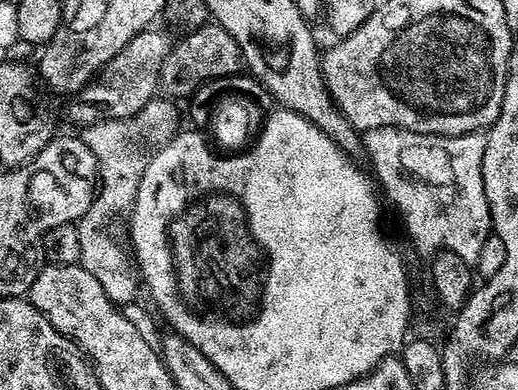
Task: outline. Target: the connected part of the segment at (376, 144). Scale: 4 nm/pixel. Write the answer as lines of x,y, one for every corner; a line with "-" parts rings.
386,126
385,128
371,128
370,131
363,133
362,136
362,152
366,157
368,155
368,160
372,163
372,168
376,171
375,179
378,181
380,179
379,187
382,189
384,187
384,192
388,195
388,200
393,204
394,207
400,211
400,216
404,219
404,228
406,231
412,235
412,240
416,243
416,248
420,252
428,252
428,254
435,254
442,250
453,251
455,254
458,254
459,257
464,258
469,262
476,262
479,258
479,251
482,250
483,244
486,242
489,236
493,235
492,231
492,219
490,218
490,210
488,209
488,203
486,202
486,194
484,193
484,183
482,182
482,154
486,150
486,135
483,131
478,132
467,132
466,134
462,134
461,136
435,136
434,134
426,134
425,132
411,132
410,130
406,130
405,128
395,128
394,126

